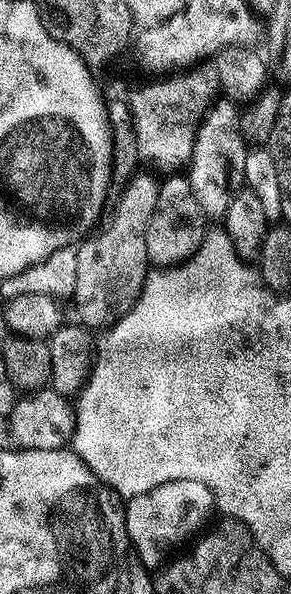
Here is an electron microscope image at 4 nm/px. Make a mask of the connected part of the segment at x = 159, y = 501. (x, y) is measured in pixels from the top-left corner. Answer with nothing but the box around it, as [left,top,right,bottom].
[124,479,215,569]

